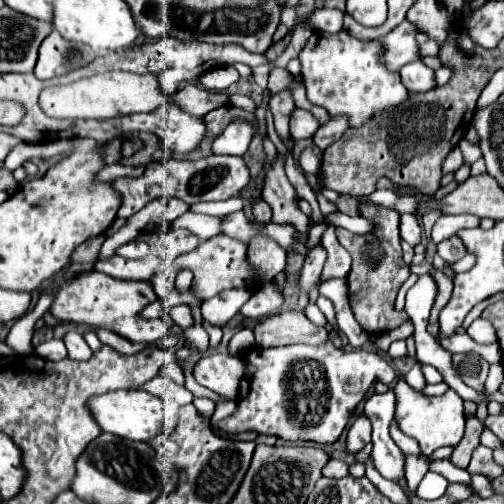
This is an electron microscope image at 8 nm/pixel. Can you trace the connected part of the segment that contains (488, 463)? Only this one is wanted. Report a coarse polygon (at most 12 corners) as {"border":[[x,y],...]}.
{"border":[[477,445],[467,467],[469,473],[481,473],[495,479],[503,467],[493,461],[493,451]]}

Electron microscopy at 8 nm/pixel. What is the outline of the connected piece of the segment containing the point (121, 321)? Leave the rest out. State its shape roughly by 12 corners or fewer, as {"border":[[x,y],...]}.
{"border":[[91,271],[65,281],[51,313],[152,345],[165,321],[139,313],[155,291]]}

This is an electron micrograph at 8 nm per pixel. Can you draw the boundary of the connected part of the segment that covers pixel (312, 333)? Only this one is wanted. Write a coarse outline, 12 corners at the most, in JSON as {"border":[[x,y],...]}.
{"border":[[301,311],[257,323],[263,349],[293,343],[323,345],[329,331]]}

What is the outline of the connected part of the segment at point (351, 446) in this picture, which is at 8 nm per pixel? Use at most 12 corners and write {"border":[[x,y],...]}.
{"border":[[359,415],[347,435],[349,453],[371,441],[371,421]]}

